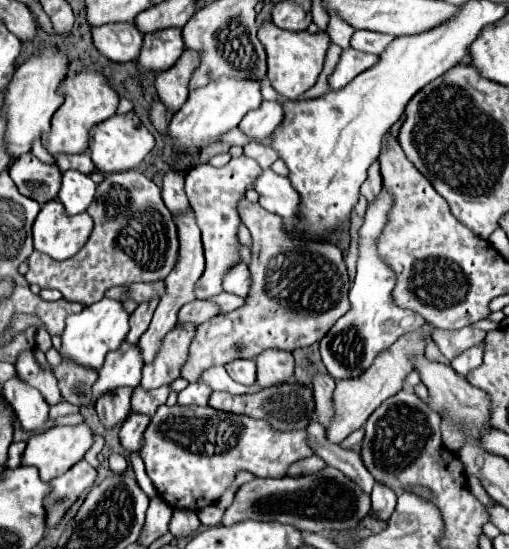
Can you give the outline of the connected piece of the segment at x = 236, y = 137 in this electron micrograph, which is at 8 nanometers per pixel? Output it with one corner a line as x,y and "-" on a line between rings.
233,128
233,130
229,130
227,134
223,134
223,136
219,138
219,142
227,142
227,144
231,144
231,146
235,146
235,144
243,146
243,144
251,142
251,138
243,136
243,132
239,132
239,128

